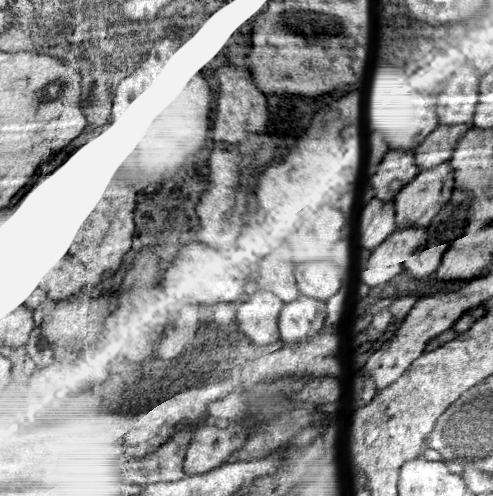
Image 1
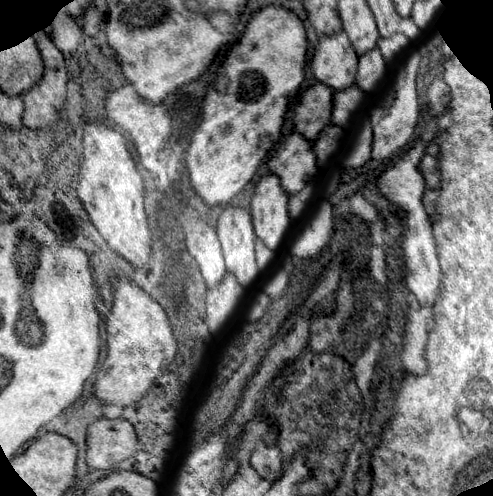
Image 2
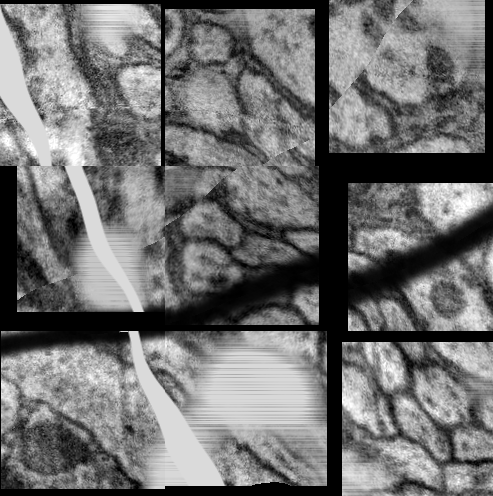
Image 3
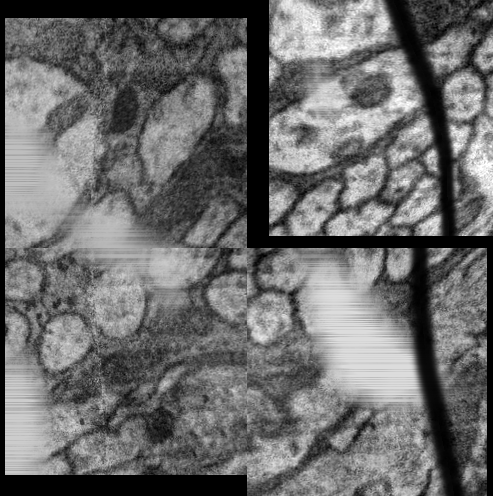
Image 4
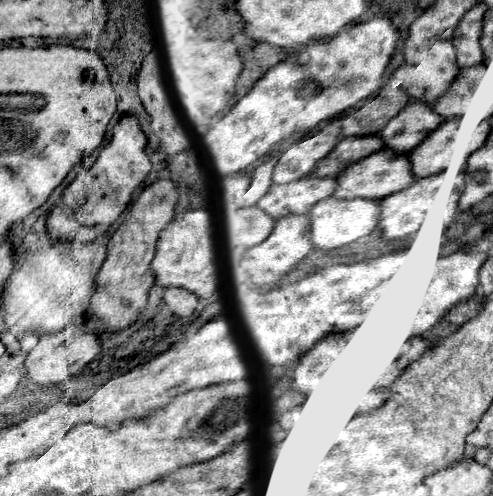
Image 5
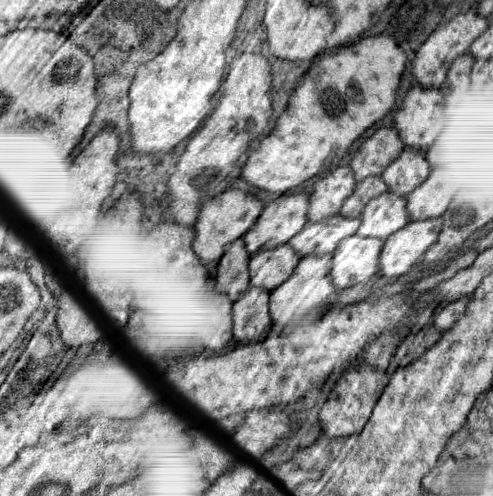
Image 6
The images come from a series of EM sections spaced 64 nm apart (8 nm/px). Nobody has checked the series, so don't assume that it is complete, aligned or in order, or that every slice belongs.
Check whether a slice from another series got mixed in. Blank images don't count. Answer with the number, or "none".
none

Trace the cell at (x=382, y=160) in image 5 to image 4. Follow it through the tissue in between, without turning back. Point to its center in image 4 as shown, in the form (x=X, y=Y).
(x=423, y=202)

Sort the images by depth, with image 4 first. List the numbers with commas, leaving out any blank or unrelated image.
4, 2, 1, 3, 6, 5

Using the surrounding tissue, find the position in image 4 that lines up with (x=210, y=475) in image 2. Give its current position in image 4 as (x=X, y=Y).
(x=112, y=408)

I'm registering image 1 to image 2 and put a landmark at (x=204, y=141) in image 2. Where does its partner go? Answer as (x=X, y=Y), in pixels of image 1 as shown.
(x=284, y=168)

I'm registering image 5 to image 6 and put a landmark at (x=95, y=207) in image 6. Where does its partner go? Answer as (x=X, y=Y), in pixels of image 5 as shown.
(x=125, y=195)

